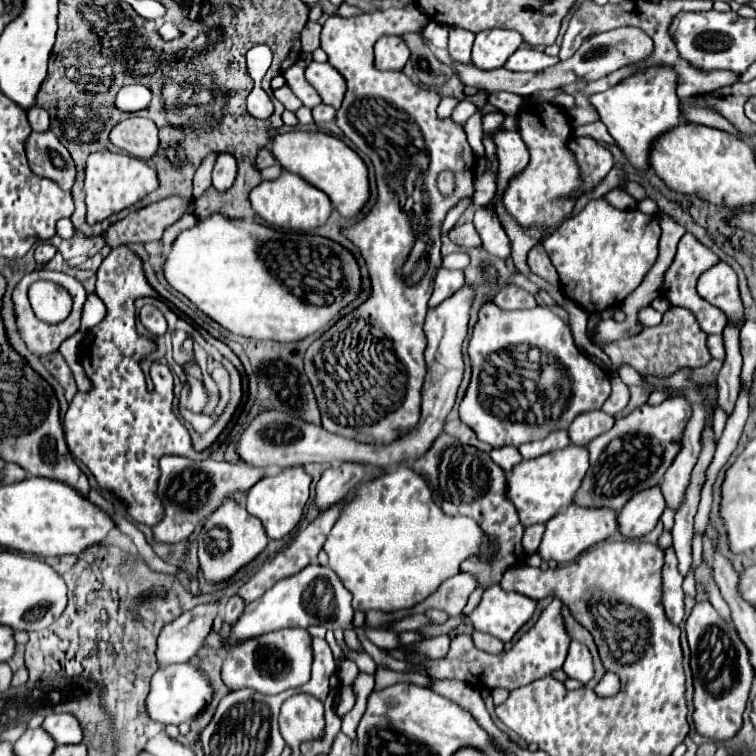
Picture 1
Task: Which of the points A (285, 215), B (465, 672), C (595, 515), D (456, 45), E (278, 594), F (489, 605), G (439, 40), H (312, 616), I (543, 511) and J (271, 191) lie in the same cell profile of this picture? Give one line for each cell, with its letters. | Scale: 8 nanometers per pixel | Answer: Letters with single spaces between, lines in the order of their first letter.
A J
B
C
D
E H
F
G
I

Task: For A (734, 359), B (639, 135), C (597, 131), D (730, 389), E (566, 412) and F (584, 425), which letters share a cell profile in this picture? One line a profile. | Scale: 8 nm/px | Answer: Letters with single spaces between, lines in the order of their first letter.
A D
B
C
E
F

